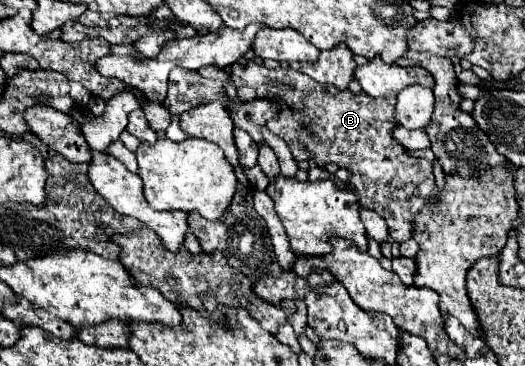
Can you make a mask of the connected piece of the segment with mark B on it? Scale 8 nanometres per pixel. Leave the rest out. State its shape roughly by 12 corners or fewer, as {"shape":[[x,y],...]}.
{"shape":[[244,57],[294,157],[348,169],[360,207],[410,239],[438,187],[374,99]]}

